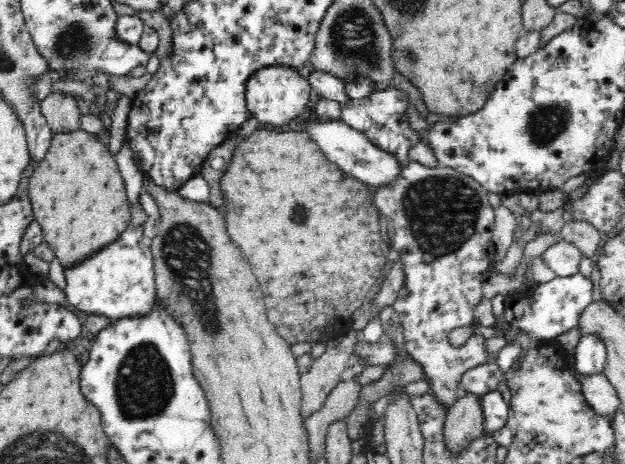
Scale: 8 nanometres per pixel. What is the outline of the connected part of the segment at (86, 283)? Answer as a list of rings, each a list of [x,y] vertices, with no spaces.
[[[131,208],[132,217],[122,237],[86,262],[64,270],[65,301],[70,307],[87,314],[103,315],[109,320],[128,317],[144,317],[159,307],[156,289],[156,270],[149,243],[144,235],[144,223],[148,219],[141,208]]]

